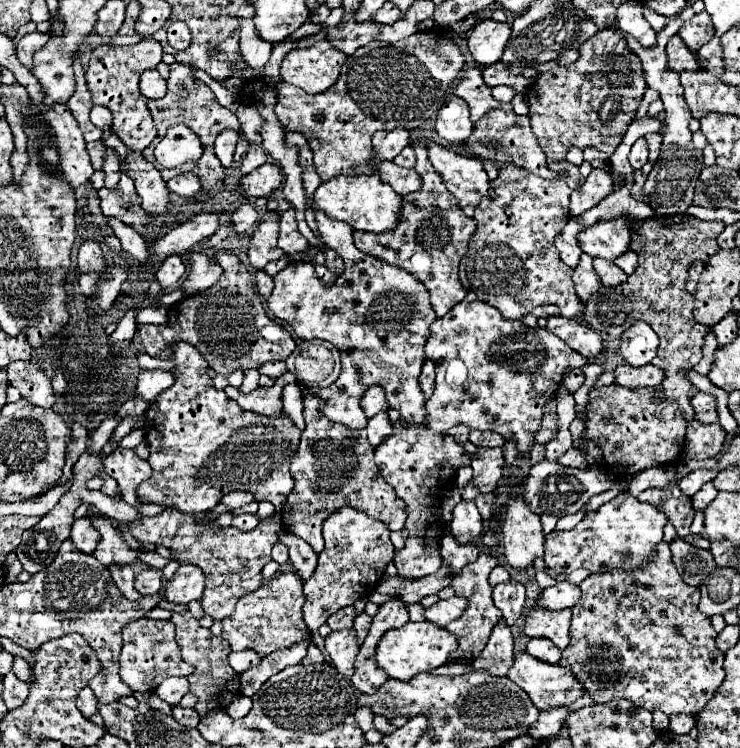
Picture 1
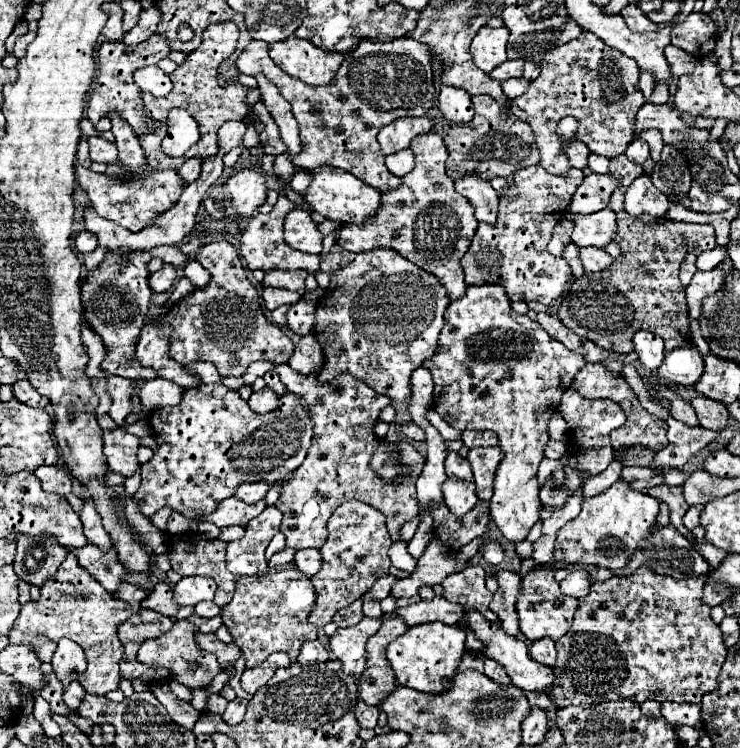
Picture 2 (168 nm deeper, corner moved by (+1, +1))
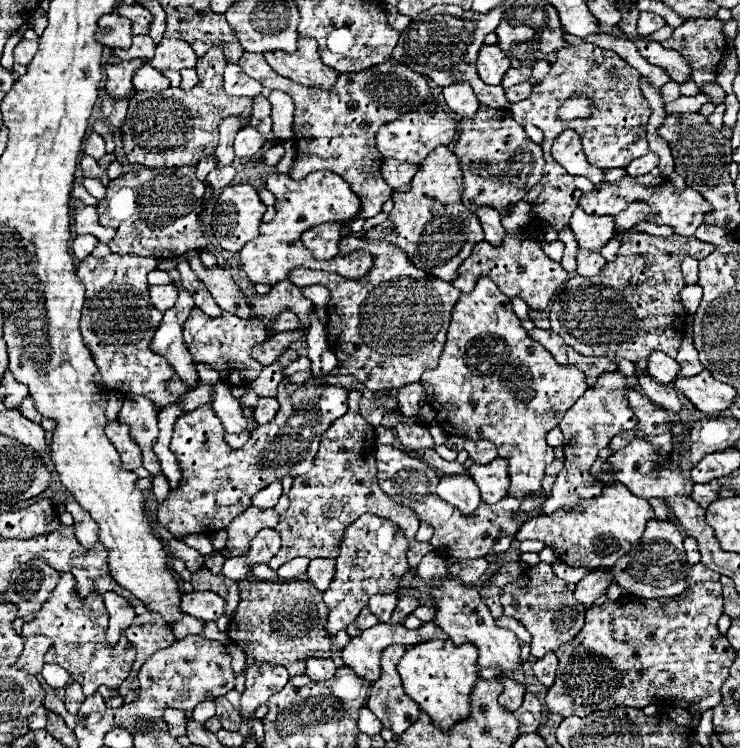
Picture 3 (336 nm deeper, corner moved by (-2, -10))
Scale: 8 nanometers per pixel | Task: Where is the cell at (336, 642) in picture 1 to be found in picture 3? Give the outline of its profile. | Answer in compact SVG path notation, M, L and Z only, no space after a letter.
M381 622L369 630L365 630L361 636L351 638L351 642L341 650L341 656L343 656L343 662L357 672L357 676L365 676L365 680L375 682L381 676L381 662L379 660L381 660L381 652L387 646L393 646L393 644L415 646L415 644L421 644L427 640L447 640L447 638L449 636L439 626L435 626L435 622L427 622L419 630L407 630L403 624L383 624Z

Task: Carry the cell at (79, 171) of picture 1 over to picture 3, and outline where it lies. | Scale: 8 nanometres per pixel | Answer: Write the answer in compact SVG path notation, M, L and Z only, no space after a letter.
M195 166L181 168L139 168L111 180L107 196L97 204L99 222L115 228L117 236L109 248L115 254L179 258L189 250L203 250L205 236L199 226L203 212L205 182L195 176Z

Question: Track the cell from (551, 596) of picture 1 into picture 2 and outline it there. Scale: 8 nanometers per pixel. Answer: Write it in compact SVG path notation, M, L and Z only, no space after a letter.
M576 571L576 573L566 575L566 579L560 581L560 589L562 589L564 595L582 599L582 597L588 593L588 589L590 589L588 573L586 573L586 571Z

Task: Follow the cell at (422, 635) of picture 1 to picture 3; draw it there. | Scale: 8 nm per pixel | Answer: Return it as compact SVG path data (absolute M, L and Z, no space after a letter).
M429 640L407 648L405 656L399 660L399 674L405 692L421 706L421 710L433 720L437 728L449 732L457 722L471 714L471 690L479 680L479 652L473 644L455 646L451 640Z

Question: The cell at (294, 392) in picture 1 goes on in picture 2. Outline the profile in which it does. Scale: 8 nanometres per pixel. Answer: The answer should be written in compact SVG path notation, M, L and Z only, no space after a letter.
M268 371L266 375L264 375L264 381L266 381L266 385L276 393L276 395L286 395L288 393L288 389L286 389L286 385L276 377L276 373L272 373L272 371Z

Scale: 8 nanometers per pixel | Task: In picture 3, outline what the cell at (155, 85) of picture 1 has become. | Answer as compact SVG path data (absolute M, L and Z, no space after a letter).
M143 64L133 76L133 88L135 90L165 90L169 88L169 80L161 72L157 72L153 66Z

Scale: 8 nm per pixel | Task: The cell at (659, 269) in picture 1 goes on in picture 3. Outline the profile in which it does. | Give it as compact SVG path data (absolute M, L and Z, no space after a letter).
M625 232L623 236L625 238L617 252L615 262L607 262L605 268L591 278L571 274L569 280L561 286L549 310L551 330L557 332L565 340L565 344L575 348L583 356L607 356L611 360L621 356L631 362L639 362L641 358L647 358L651 352L661 350L667 356L675 358L679 344L683 340L683 326L685 326L685 308L679 302L679 292L685 286L681 274L681 260L685 256L695 256L697 260L701 260L713 252L713 244L701 242L695 236L675 236L675 234L673 238L637 232Z

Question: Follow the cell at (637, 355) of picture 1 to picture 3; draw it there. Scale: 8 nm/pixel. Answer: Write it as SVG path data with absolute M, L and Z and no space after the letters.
M653 352L649 356L649 364L647 364L647 374L651 378L655 378L657 382L661 384L673 384L677 380L677 374L679 374L679 364L669 358L667 354L663 352Z

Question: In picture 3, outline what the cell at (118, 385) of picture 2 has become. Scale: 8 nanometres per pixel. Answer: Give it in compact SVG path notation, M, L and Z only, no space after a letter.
M127 395L125 404L119 412L119 420L127 422L131 426L131 440L143 452L143 468L147 468L151 472L151 476L159 476L161 466L153 452L153 444L159 434L153 402L145 396Z

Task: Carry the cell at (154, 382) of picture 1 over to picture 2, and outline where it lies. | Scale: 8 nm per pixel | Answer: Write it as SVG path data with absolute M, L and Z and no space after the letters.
M156 323L144 325L136 345L136 359L140 361L140 365L152 367L158 377L168 379L180 387L198 385L200 379L196 375L186 373L180 363L172 361L166 349L168 349L168 329Z

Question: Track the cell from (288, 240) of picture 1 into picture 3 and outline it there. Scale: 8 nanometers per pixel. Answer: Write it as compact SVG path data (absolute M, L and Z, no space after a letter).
M325 222L307 230L301 240L317 260L331 260L339 254L341 228L341 222Z

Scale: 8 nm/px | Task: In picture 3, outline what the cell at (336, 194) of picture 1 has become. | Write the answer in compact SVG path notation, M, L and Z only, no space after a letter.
M317 170L309 174L303 180L293 180L287 174L269 174L265 180L267 190L273 192L275 196L275 218L271 222L263 222L259 228L259 236L251 242L245 244L245 248L239 252L239 260L243 270L247 272L249 280L253 284L263 282L263 284L277 284L279 280L287 278L287 272L291 272L297 266L305 266L311 270L327 270L335 272L343 278L359 280L369 274L373 268L373 257L369 252L360 250L349 254L338 254L335 258L327 261L320 261L313 257L307 248L295 245L301 242L301 234L319 222L347 222L359 212L359 198L351 192L349 184L337 176L335 172L329 170Z

